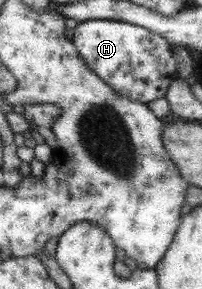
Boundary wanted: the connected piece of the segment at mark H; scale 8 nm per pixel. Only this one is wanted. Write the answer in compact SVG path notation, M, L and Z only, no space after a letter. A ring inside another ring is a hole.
M91 18L73 27L71 40L82 63L119 97L143 104L164 98L172 81L178 78L170 45L149 29L122 21Z

